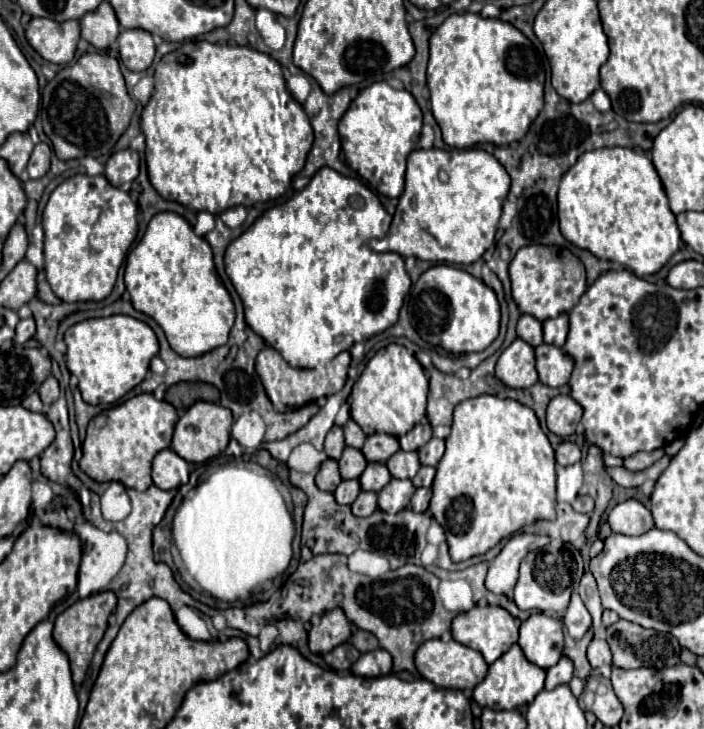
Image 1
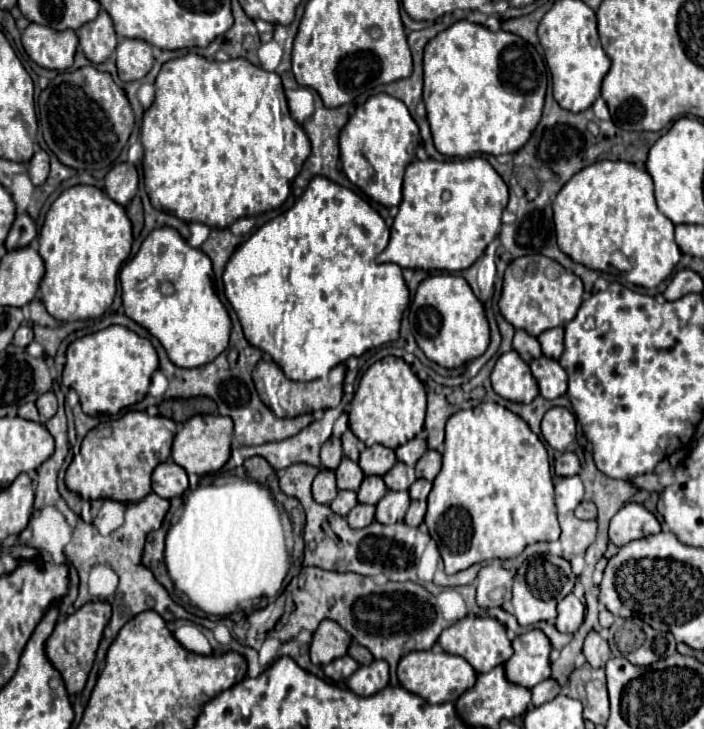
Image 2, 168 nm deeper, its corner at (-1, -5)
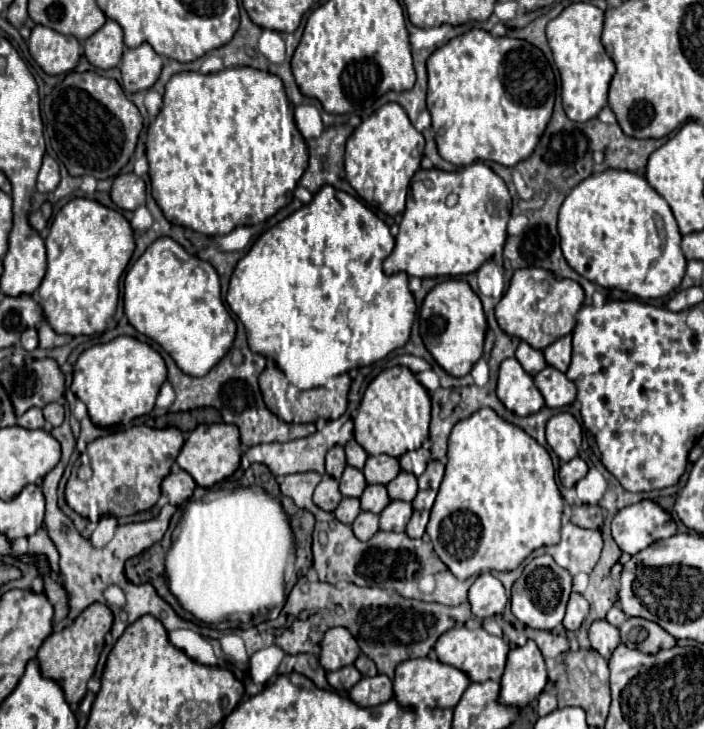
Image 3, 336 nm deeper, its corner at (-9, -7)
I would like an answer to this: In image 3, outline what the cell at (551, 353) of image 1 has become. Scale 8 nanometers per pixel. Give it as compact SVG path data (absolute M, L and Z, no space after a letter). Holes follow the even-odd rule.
M548 365L538 375L534 375L534 383L546 399L548 407L564 407L576 399L576 385L562 371Z

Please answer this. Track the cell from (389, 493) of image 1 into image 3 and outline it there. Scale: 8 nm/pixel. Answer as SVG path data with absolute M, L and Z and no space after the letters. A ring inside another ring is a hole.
M390 501L390 505L380 513L380 529L382 531L404 531L412 517L412 503L406 501Z

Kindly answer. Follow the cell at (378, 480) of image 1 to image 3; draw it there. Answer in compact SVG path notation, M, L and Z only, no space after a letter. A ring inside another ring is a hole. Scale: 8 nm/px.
M368 485L366 491L364 491L362 497L360 497L360 503L362 503L362 509L364 509L364 511L380 513L380 511L390 503L386 485Z

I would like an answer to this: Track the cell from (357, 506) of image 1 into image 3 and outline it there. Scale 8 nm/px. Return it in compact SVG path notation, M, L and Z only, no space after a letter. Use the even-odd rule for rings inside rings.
M360 511L358 519L352 523L352 529L358 539L368 541L378 531L378 515L368 513L368 511Z

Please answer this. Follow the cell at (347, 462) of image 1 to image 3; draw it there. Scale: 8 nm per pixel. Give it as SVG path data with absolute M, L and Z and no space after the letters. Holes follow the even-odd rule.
M350 465L344 469L344 473L340 477L340 491L344 497L360 497L364 493L366 485L368 485L366 477L360 469L350 467Z

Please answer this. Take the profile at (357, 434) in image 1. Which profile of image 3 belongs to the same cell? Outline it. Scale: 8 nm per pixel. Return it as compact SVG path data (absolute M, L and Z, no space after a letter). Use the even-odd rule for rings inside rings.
M352 439L352 441L348 441L344 445L344 449L346 449L346 461L348 461L348 465L362 469L364 463L366 463L366 459L368 459L368 453L364 451L364 447L358 445L356 439Z

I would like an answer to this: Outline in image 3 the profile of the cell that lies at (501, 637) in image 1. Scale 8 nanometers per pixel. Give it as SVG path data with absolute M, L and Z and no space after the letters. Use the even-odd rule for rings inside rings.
M458 625L458 627L452 627L450 631L446 631L434 651L438 653L438 659L442 663L448 663L448 665L454 665L458 669L462 669L472 681L488 681L488 679L494 679L498 681L506 669L506 659L508 659L508 641L504 641L502 637L496 637L496 635L490 635L486 633L482 627L478 629L468 629L464 625Z

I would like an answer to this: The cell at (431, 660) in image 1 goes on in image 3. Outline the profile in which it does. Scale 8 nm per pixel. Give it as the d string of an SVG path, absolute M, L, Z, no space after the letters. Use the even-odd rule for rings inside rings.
M422 657L422 659L408 659L402 661L396 667L396 677L394 677L394 695L398 703L408 705L408 707L456 707L464 691L468 689L470 679L464 671L446 665L438 659Z

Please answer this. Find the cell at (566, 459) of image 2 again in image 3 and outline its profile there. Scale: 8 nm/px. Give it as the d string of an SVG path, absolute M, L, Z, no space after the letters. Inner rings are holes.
M574 457L572 461L568 461L560 467L558 477L564 487L574 487L586 475L586 471L588 471L588 465L580 457Z

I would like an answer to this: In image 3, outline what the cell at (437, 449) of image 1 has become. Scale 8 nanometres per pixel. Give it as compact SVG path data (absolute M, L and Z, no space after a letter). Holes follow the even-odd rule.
M430 461L426 471L418 477L418 485L420 489L438 489L440 487L440 481L444 477L444 465L440 461Z

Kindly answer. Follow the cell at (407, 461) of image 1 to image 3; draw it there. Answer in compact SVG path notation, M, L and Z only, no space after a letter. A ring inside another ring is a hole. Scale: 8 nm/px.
M400 471L398 477L392 479L386 487L388 487L390 499L400 499L400 501L412 501L418 493L416 475L408 473L408 471Z

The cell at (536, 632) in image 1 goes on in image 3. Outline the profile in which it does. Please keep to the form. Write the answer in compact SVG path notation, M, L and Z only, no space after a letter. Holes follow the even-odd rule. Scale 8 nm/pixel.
M528 639L524 647L516 647L508 653L506 671L500 679L500 701L506 705L526 707L538 699L548 683L548 671L538 645Z

